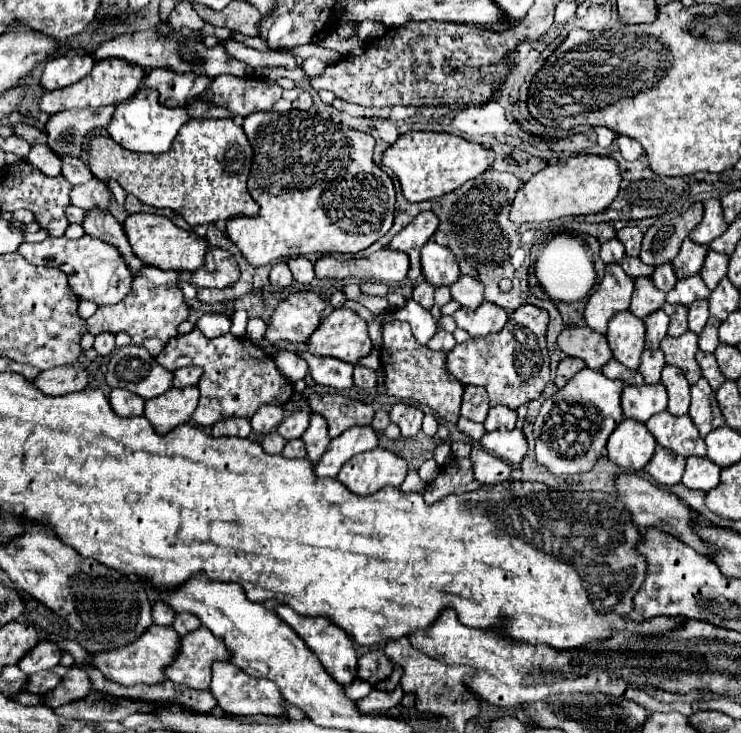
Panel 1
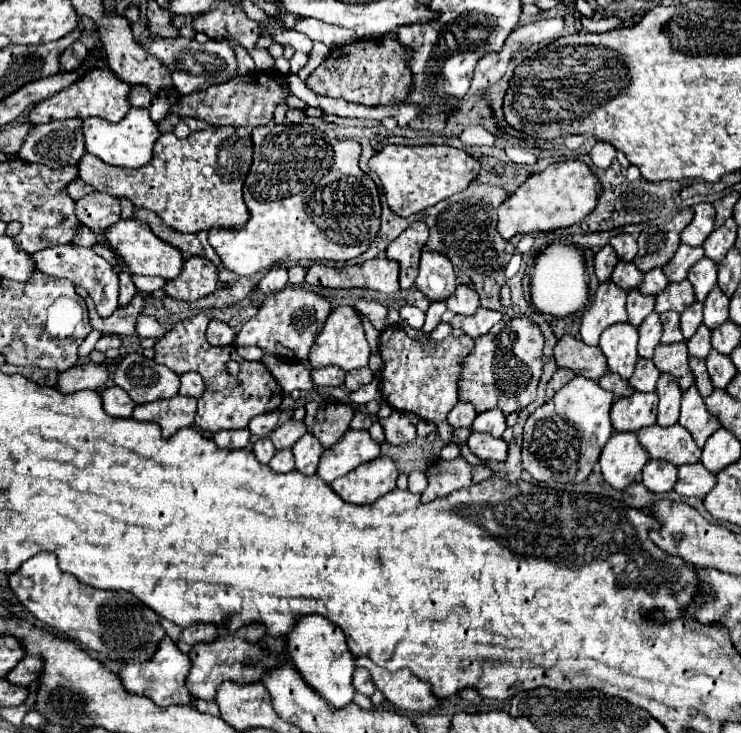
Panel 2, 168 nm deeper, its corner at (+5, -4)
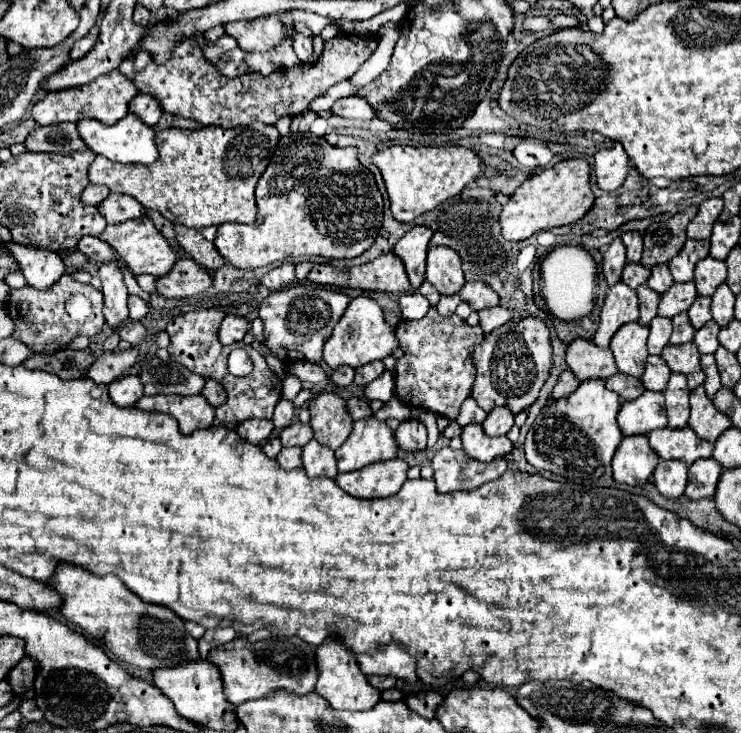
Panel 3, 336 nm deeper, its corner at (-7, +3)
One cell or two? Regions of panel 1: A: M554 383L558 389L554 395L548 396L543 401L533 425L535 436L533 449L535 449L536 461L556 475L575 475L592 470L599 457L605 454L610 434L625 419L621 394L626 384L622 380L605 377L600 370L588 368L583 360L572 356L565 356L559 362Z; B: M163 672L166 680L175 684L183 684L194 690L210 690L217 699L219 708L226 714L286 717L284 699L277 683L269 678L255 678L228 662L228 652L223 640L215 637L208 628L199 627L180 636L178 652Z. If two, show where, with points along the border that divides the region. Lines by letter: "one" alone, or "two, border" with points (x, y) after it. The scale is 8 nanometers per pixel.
A: two, border (586, 367), (580, 369), (558, 389)
B: two, border (227, 661), (217, 660), (211, 666), (209, 689)

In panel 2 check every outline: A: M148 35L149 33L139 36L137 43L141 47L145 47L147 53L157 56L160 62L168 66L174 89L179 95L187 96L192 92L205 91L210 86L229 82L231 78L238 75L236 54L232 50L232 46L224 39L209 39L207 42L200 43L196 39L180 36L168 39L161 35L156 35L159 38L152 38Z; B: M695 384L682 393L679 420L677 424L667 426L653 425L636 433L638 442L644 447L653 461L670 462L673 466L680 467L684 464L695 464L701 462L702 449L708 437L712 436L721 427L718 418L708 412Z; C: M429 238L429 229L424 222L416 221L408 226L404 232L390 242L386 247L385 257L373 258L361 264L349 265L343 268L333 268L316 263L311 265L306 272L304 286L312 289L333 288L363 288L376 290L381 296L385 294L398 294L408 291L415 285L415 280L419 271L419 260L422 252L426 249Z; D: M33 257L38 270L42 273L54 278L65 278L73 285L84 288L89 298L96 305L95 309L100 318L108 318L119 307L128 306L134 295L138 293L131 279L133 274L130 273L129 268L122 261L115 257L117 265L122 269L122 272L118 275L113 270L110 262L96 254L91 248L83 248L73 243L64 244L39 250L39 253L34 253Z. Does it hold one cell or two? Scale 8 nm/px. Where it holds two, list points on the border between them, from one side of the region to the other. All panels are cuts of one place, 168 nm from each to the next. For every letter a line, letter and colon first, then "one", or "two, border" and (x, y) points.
A: one
B: two, border (677, 424), (681, 425), (688, 432), (701, 449)
C: two, border (385, 257), (387, 256), (393, 260), (398, 266), (398, 285), (401, 290)
D: two, border (119, 275), (118, 291), (119, 306)

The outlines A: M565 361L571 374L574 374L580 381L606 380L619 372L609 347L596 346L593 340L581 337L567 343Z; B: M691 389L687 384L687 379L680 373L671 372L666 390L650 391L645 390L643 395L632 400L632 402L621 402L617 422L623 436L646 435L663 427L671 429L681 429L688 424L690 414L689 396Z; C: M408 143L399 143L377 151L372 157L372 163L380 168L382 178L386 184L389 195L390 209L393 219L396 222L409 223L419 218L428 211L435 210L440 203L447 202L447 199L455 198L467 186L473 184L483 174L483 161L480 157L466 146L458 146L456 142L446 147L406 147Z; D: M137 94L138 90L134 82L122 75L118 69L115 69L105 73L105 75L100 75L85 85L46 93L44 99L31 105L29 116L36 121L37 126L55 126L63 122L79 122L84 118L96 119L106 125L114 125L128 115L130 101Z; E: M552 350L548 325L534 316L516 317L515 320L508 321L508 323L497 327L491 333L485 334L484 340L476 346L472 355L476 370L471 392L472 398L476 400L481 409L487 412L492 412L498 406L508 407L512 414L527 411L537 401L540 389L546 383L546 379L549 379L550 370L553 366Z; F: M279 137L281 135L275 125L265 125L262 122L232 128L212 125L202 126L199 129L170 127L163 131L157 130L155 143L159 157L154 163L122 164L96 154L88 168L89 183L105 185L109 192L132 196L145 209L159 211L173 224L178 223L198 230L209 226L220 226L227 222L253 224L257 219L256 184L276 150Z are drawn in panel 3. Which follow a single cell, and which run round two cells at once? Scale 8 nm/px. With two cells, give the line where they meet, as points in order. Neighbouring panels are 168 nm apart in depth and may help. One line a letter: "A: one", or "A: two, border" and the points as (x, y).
A: one
B: two, border (663, 392), (665, 409), (667, 426)
C: one
D: one
E: one
F: one

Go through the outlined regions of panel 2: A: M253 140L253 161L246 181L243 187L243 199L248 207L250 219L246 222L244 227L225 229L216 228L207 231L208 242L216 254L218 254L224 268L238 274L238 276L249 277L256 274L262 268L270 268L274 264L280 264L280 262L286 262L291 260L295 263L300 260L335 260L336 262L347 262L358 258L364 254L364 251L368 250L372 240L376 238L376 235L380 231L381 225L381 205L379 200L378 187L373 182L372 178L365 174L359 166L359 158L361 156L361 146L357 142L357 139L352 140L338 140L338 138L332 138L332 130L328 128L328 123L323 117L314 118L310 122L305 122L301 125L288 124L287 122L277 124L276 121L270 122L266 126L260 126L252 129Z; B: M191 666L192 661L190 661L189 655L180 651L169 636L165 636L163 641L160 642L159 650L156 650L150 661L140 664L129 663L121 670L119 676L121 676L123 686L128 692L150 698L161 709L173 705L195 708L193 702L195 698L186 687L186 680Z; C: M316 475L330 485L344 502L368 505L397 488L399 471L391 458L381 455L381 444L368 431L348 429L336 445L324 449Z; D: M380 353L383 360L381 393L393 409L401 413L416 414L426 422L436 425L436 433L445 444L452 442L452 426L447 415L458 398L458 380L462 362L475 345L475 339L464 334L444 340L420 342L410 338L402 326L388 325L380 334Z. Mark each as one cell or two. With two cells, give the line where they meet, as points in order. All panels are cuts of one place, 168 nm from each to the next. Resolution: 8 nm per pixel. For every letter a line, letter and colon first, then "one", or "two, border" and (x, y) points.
A: one
B: one
C: two, border (381, 455), (358, 465), (344, 475), (334, 479), (330, 484)
D: one

